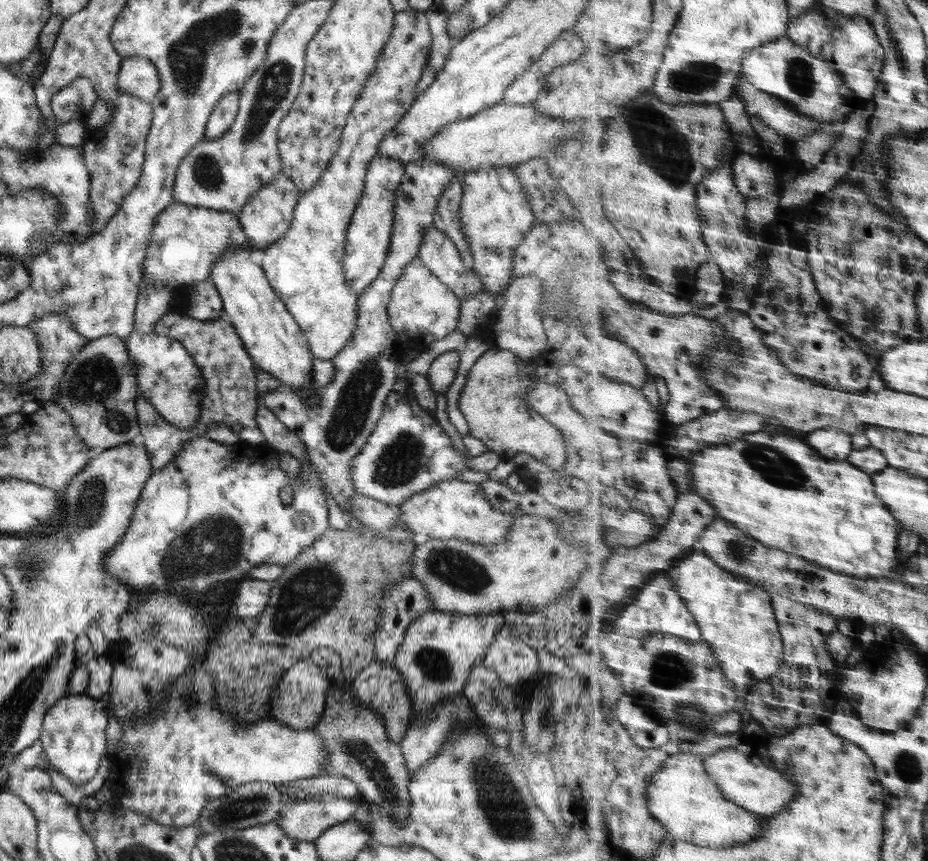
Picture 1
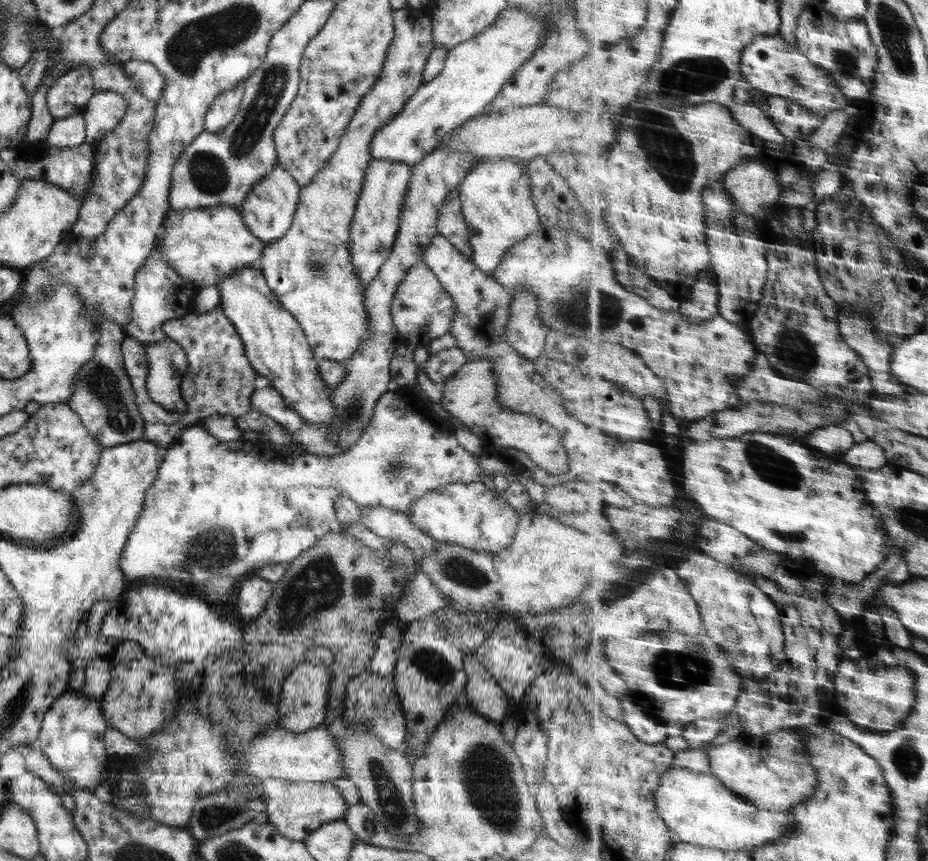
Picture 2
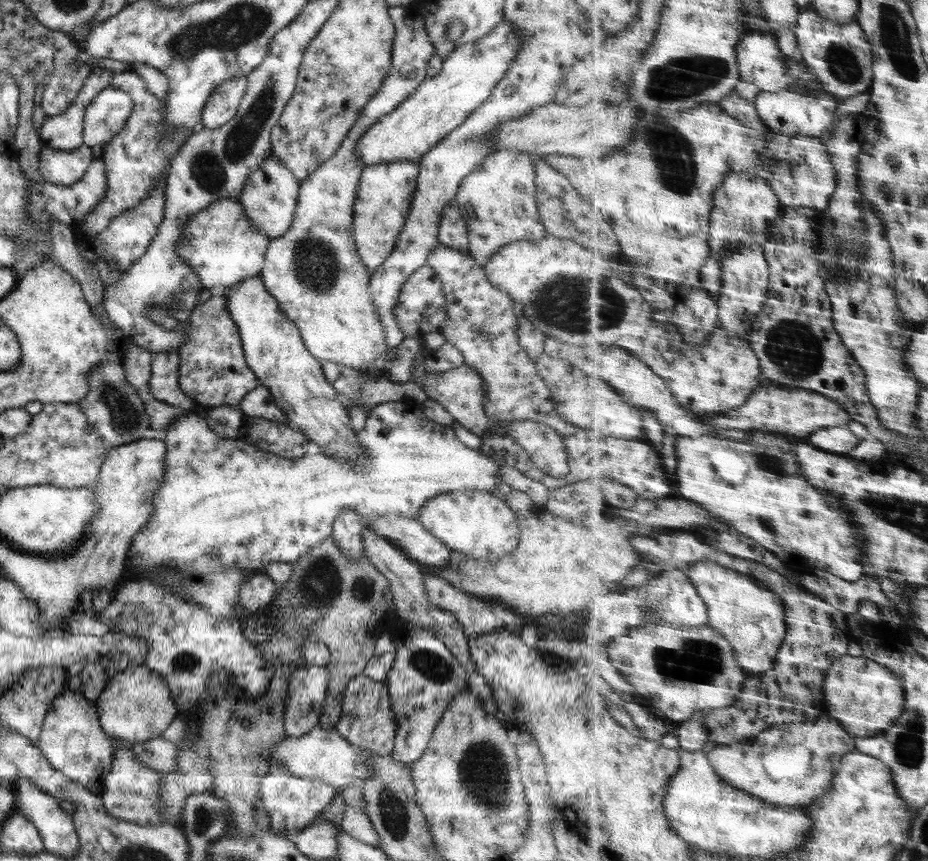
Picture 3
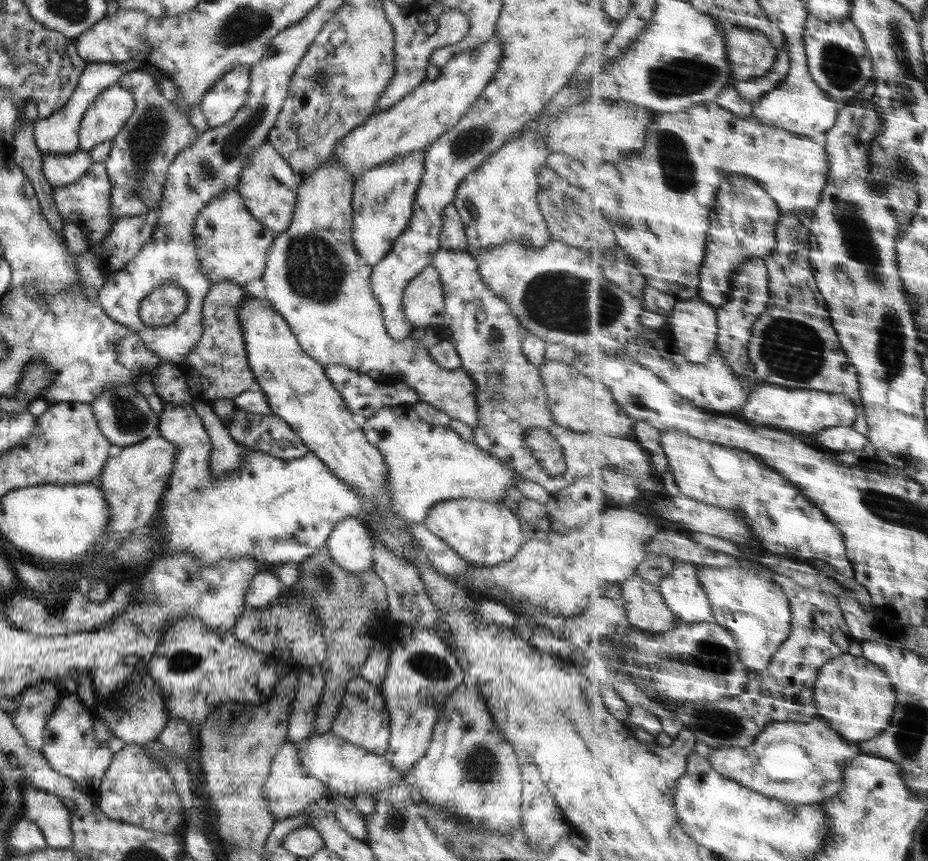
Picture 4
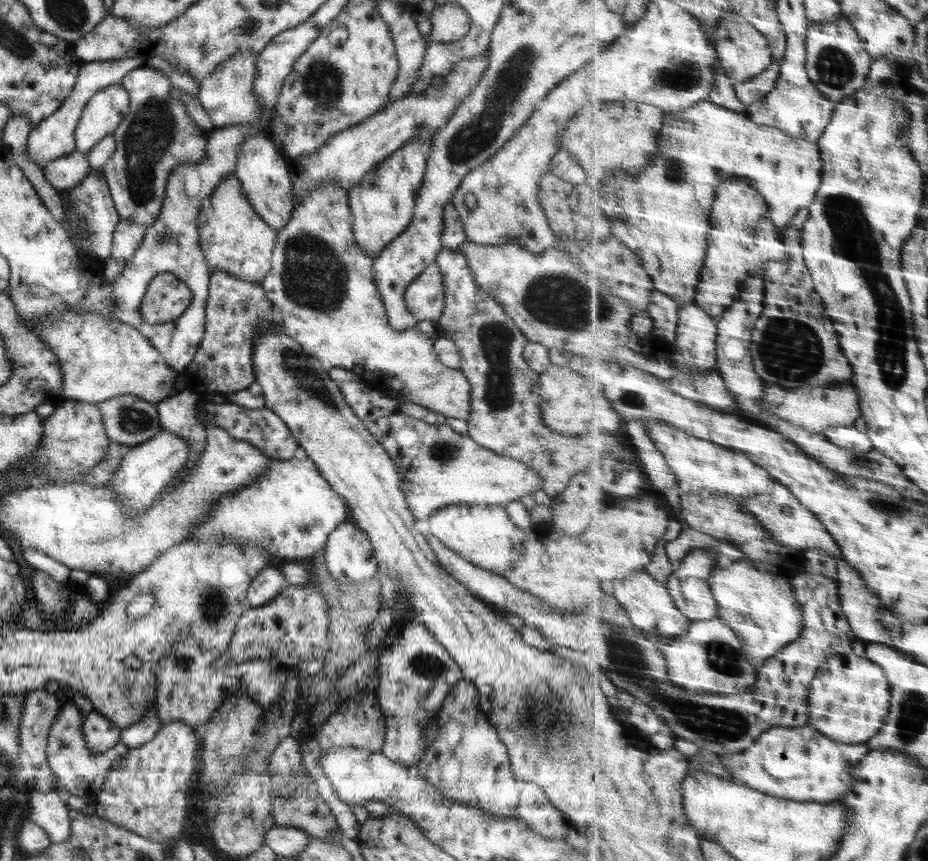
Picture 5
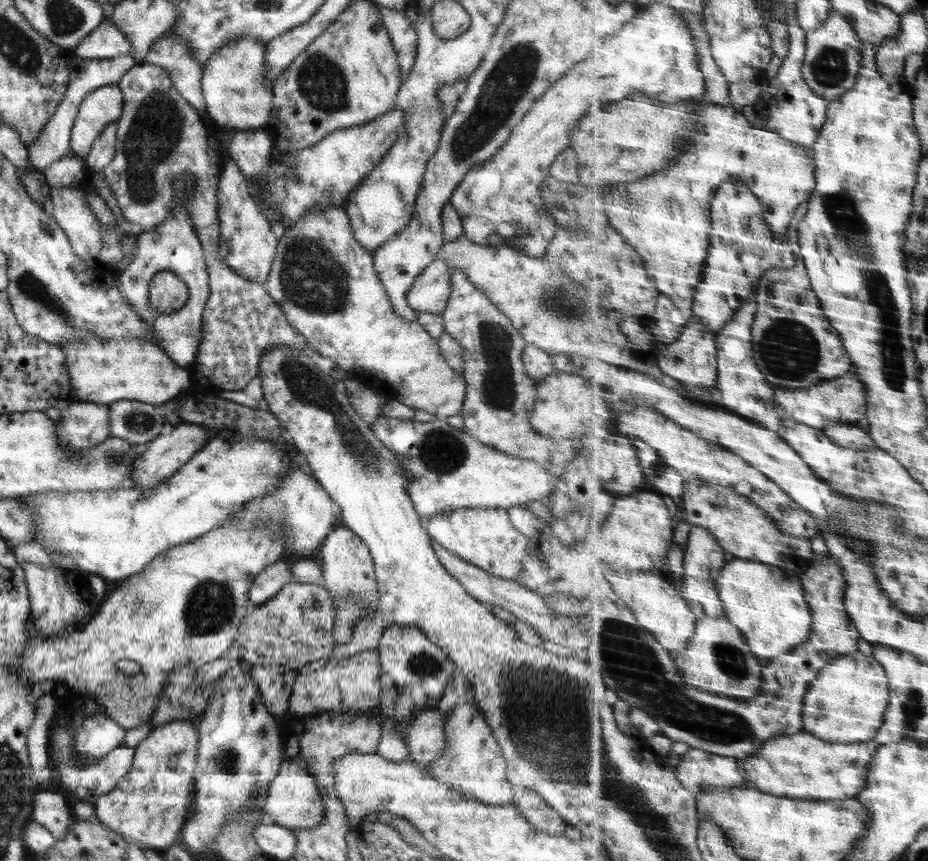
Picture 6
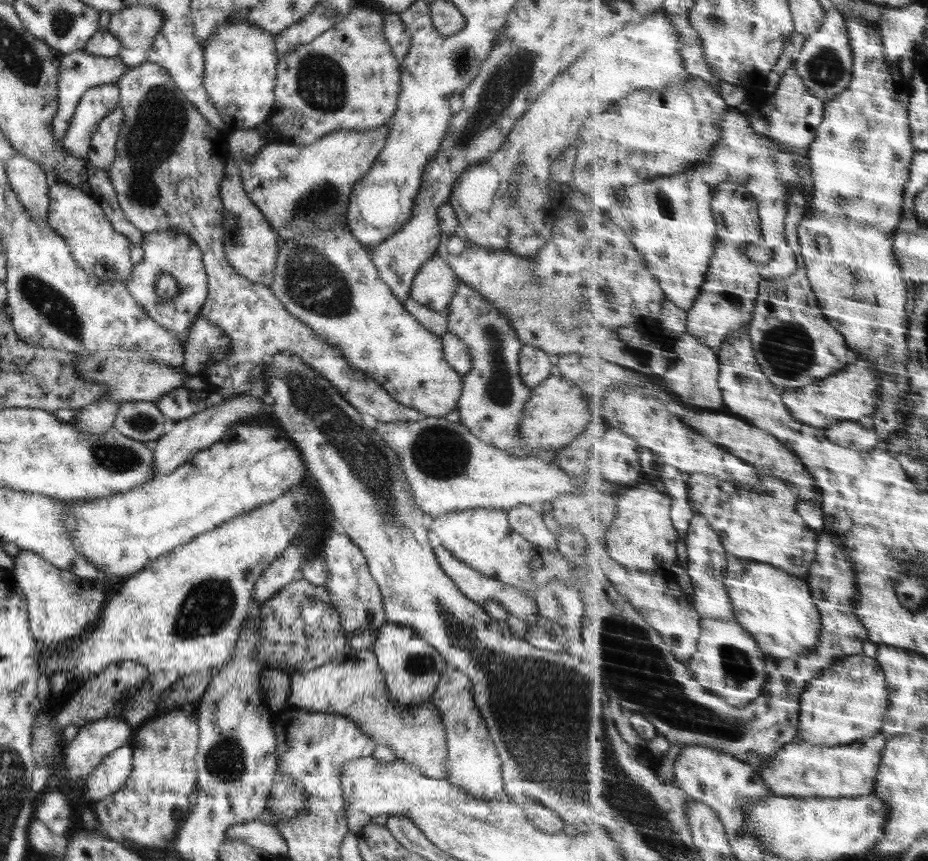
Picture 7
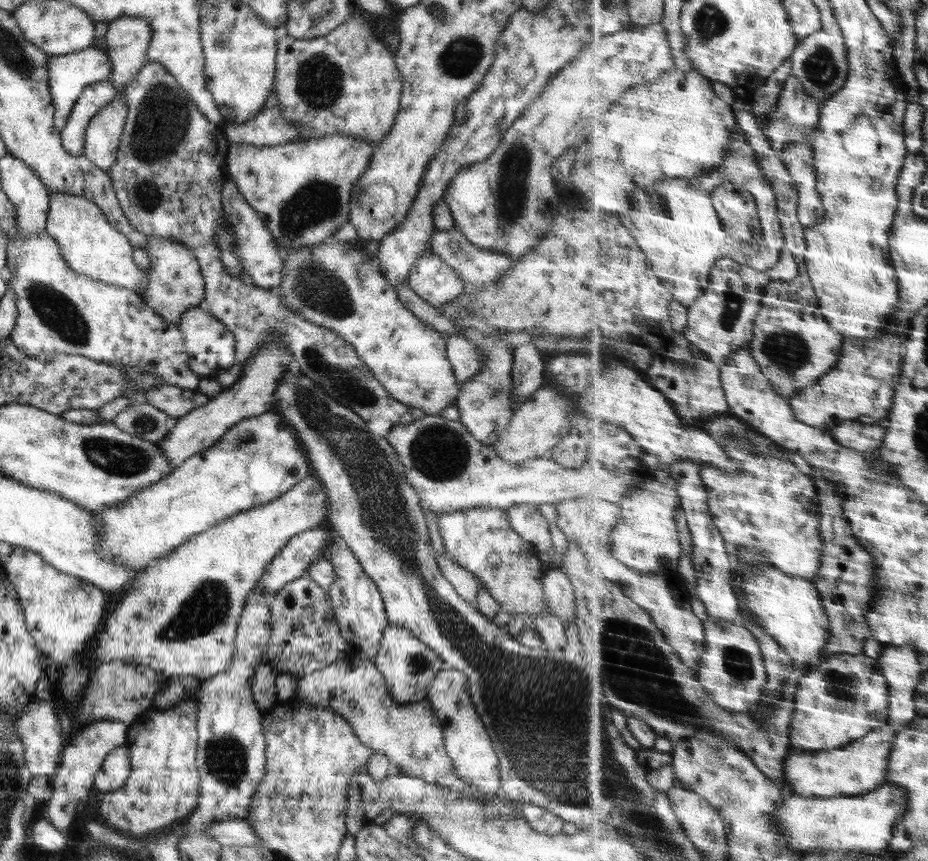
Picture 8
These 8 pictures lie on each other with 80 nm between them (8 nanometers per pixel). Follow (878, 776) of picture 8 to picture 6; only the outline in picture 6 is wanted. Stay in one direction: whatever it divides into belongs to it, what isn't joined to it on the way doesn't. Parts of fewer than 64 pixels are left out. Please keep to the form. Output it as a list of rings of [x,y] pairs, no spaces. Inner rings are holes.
[[[802,729],[791,736],[774,736],[762,746],[751,758],[739,759],[740,765],[745,767],[753,786],[763,792],[794,799],[837,800],[848,799],[862,793],[868,783],[868,768],[875,753],[880,747],[875,739],[858,743],[831,742],[817,738],[813,733]]]

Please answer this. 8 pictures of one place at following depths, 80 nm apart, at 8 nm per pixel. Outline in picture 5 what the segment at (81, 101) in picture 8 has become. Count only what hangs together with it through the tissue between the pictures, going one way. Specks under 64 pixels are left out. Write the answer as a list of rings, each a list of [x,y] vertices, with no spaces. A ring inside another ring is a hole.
[[[120,84],[95,92],[87,99],[77,121],[74,150],[86,153],[100,138],[111,135],[128,110],[129,97]]]

